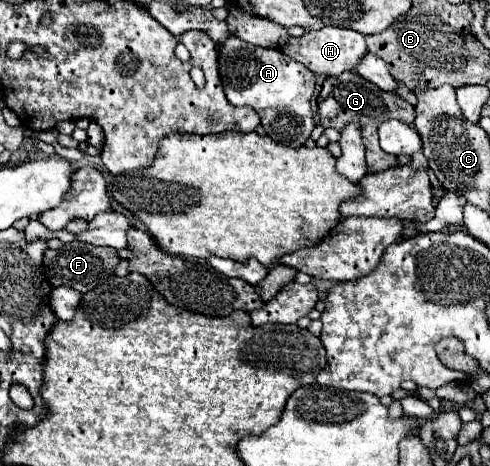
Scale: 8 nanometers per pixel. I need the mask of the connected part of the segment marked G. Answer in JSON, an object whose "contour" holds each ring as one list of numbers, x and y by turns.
{"contour":[[346,71,338,77,326,77,320,97,318,97,318,115,324,127,332,127,342,131,348,123,360,123,362,139,366,145,366,157,370,165,370,149,376,151,378,147,378,125,380,121,388,119,400,119,400,121,414,121,414,107,400,99,396,93,388,93,372,85,370,81,358,77,354,71]]}

